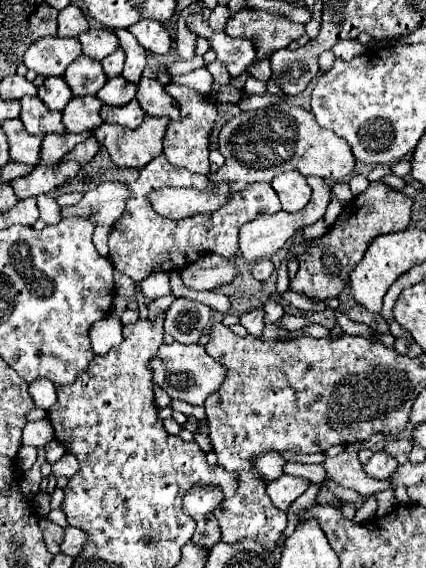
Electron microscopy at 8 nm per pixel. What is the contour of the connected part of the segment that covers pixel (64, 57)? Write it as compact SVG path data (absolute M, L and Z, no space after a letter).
M42 38L26 50L24 64L36 74L62 76L80 54L78 38Z

